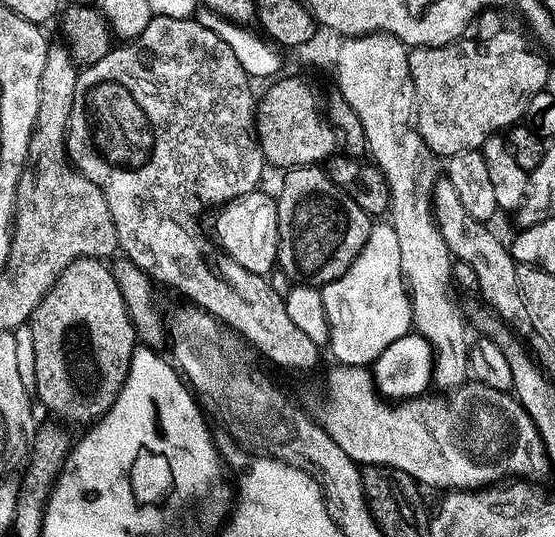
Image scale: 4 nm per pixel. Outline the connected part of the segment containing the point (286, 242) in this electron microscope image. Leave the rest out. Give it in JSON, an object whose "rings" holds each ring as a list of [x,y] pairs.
{"rings":[[[315,166],[309,168],[294,168],[284,176],[284,185],[278,191],[278,222],[280,223],[280,259],[278,261],[279,271],[285,272],[290,279],[294,280],[297,285],[316,285],[323,286],[325,284],[333,284],[340,276],[345,276],[348,273],[348,267],[352,265],[354,260],[362,254],[362,250],[366,246],[366,242],[370,242],[370,234],[374,227],[373,217],[366,214],[366,210],[362,210],[362,206],[358,206],[358,202],[354,202],[354,198],[347,196],[340,187],[328,177],[327,171],[323,167]]]}

